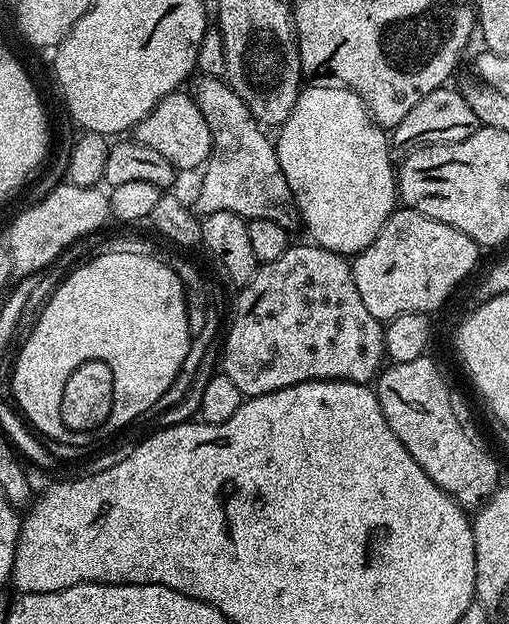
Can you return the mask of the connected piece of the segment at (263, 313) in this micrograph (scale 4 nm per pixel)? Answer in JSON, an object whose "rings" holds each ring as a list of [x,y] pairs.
{"rings":[[[313,242],[305,243],[295,243],[287,248],[284,254],[280,254],[280,258],[276,258],[267,264],[262,264],[258,269],[258,273],[252,277],[249,284],[239,291],[242,293],[239,294],[238,301],[234,304],[234,321],[231,322],[230,333],[226,336],[226,349],[222,352],[221,371],[228,378],[232,378],[232,382],[236,382],[236,386],[240,386],[243,397],[263,396],[269,392],[282,392],[287,390],[286,388],[297,389],[309,380],[328,380],[331,382],[351,380],[357,384],[369,385],[383,371],[384,363],[382,364],[382,360],[384,361],[386,356],[384,324],[383,321],[376,319],[368,311],[368,306],[364,306],[364,302],[360,298],[360,290],[356,290],[354,269],[351,261],[345,256],[338,255],[337,252],[330,252],[327,248],[320,248]]]}

